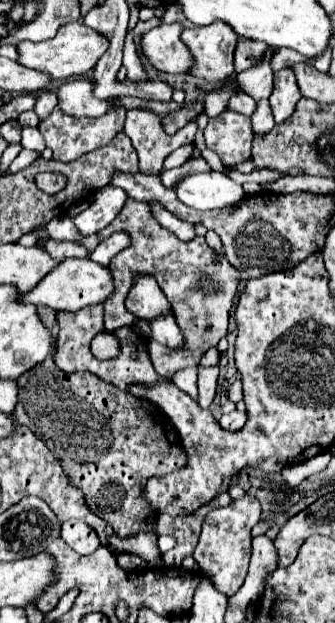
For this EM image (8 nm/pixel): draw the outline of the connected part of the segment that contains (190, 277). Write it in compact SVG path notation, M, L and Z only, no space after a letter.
M128 199L118 219L114 219L110 227L100 231L100 239L106 239L112 231L120 231L120 229L130 233L132 243L128 249L116 253L110 261L110 269L114 271L114 281L116 281L116 293L104 303L106 329L114 331L116 327L124 325L122 309L134 273L150 273L156 277L160 289L170 301L176 323L184 335L184 345L180 347L180 363L176 363L176 371L184 367L198 367L198 359L202 357L202 353L212 345L218 345L218 341L228 335L230 309L242 273L228 263L224 253L216 255L216 251L208 247L204 237L194 237L192 241L180 241L176 235L166 231L162 225L158 225L152 219L150 207L146 203Z

